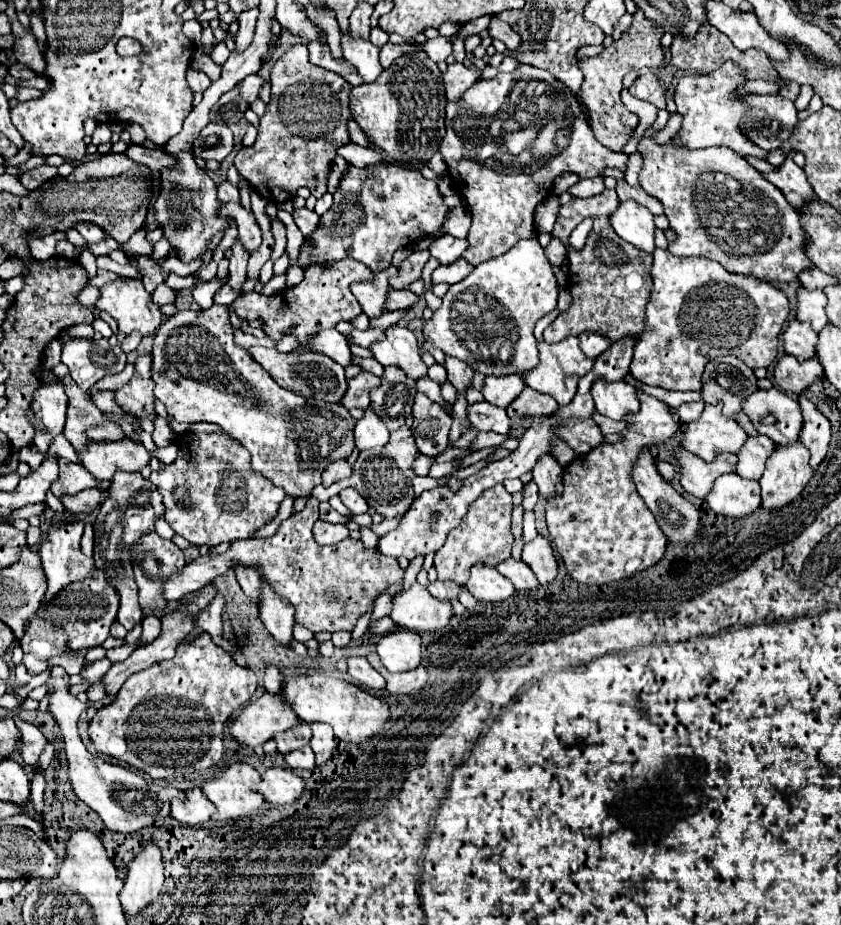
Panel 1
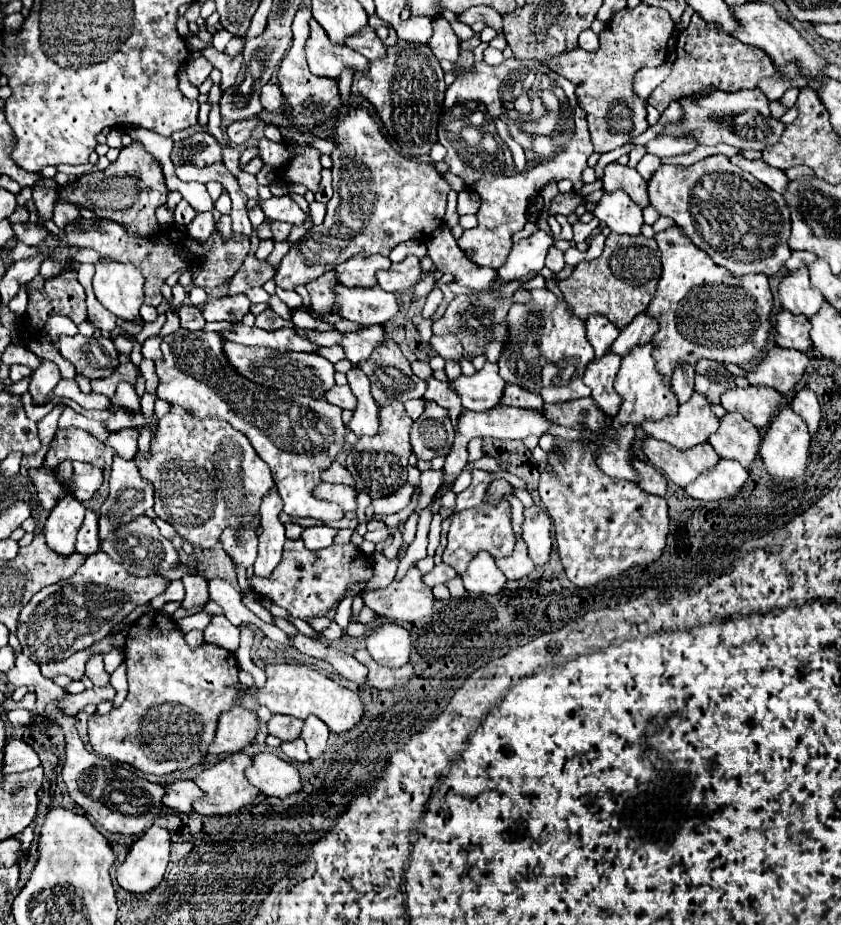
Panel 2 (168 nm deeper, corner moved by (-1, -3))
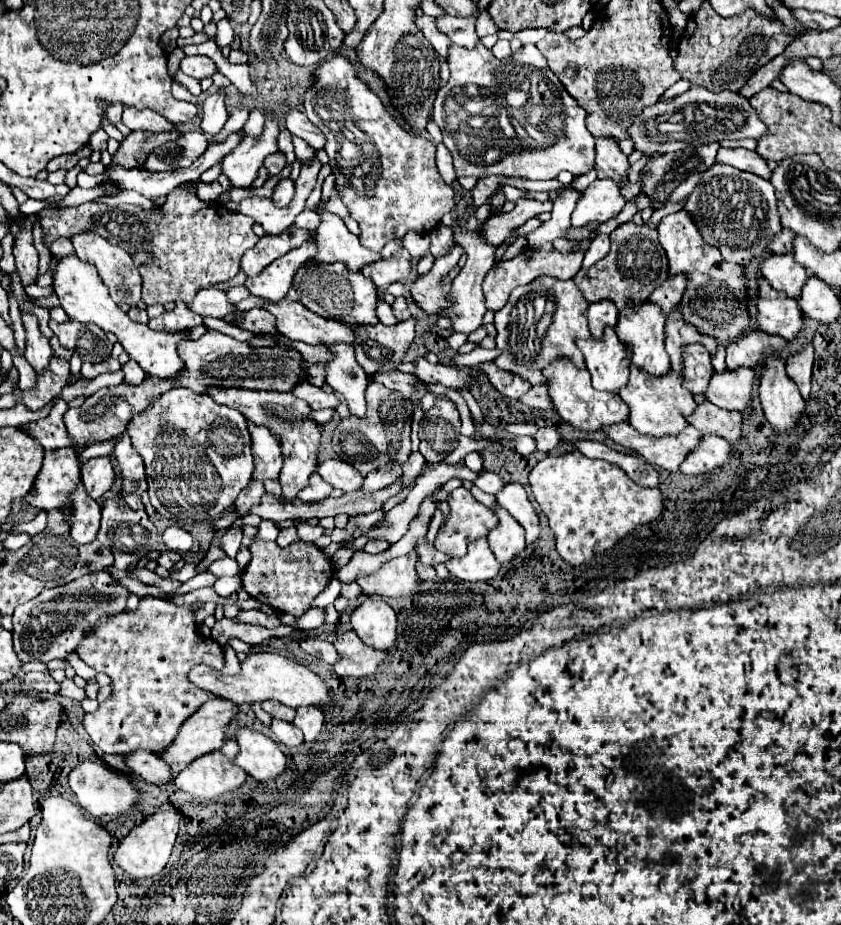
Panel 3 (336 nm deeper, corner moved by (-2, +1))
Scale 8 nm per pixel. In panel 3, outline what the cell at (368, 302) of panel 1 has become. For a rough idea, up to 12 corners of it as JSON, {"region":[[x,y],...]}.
{"region":[[314,206],[318,262],[346,262],[358,272],[380,254],[364,248],[342,218]]}

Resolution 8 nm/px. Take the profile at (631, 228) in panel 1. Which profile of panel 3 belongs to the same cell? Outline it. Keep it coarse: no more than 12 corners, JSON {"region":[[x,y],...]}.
{"region":[[594,180],[578,200],[574,226],[606,222],[624,208],[618,184]]}

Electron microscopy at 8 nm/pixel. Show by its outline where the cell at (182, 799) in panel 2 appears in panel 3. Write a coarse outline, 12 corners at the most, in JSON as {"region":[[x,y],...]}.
{"region":[[150,750],[126,756],[132,774],[146,782],[172,782],[170,766]]}

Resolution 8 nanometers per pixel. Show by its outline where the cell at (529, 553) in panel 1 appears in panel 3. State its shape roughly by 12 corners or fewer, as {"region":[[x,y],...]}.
{"region":[[510,482],[496,500],[526,530],[532,544],[540,534],[538,514],[524,486]]}

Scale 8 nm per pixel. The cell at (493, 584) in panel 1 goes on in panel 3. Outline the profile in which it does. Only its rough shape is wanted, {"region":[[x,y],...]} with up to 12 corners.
{"region":[[486,538],[470,542],[466,556],[446,568],[464,582],[480,582],[500,572]]}

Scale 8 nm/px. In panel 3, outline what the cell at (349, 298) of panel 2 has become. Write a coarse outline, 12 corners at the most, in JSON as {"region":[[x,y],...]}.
{"region":[[308,260],[292,288],[322,318],[378,322],[376,286],[344,262]]}

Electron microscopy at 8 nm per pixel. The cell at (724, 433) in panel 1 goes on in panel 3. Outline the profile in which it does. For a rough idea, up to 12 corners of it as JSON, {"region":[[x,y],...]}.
{"region":[[630,364],[618,394],[628,424],[650,436],[676,434],[694,412],[674,372],[652,376]]}

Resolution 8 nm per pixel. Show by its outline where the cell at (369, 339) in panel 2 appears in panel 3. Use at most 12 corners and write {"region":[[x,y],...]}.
{"region":[[286,296],[264,302],[276,332],[306,344],[354,342],[352,326]]}

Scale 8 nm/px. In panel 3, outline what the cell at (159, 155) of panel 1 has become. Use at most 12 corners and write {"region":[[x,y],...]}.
{"region":[[268,110],[264,132],[246,136],[222,166],[232,186],[250,186],[278,152],[280,116]]}

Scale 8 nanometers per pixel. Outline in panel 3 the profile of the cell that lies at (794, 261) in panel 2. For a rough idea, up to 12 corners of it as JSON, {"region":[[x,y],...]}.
{"region":[[782,228],[770,242],[774,254],[792,252],[792,230]]}

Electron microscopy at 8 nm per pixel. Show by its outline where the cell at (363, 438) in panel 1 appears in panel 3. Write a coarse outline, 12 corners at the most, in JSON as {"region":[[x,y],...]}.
{"region":[[344,342],[324,344],[326,384],[354,416],[366,416],[368,374]]}

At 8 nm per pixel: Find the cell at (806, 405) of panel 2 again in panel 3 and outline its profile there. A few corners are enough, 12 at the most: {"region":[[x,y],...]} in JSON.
{"region":[[814,346],[788,356],[786,372],[810,396]]}

